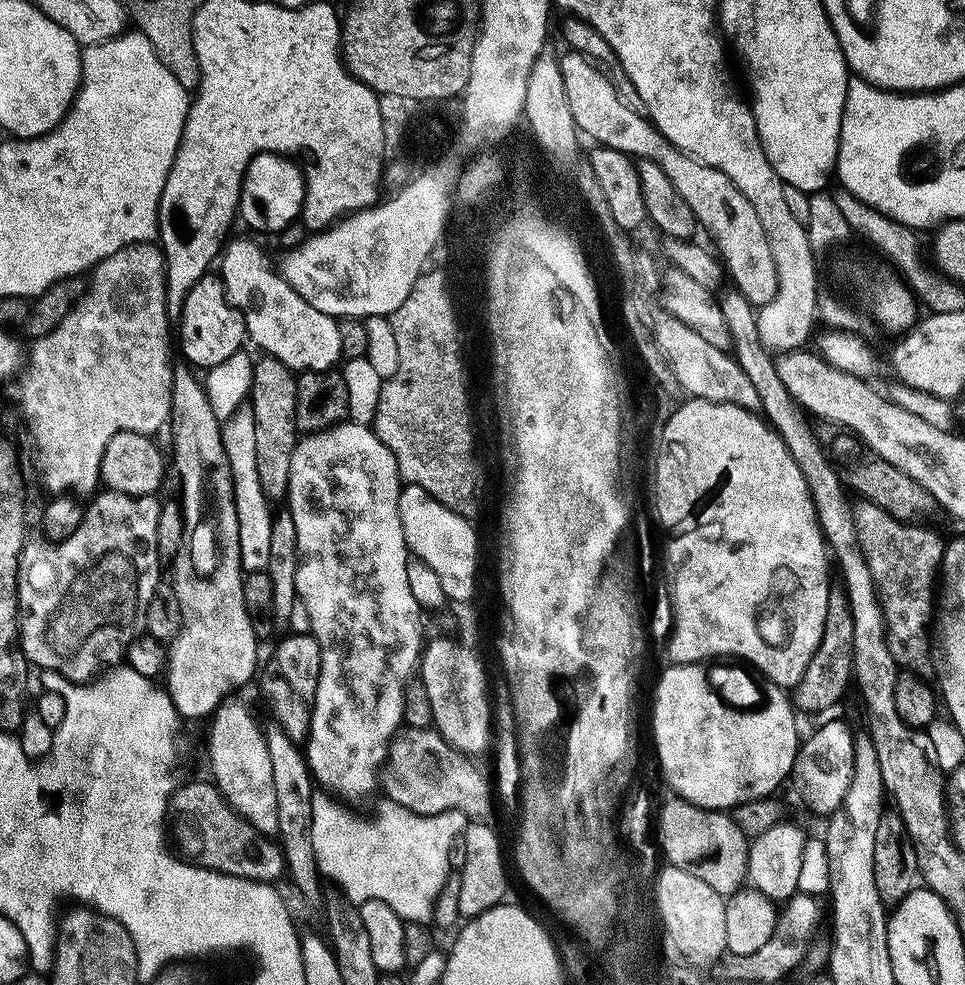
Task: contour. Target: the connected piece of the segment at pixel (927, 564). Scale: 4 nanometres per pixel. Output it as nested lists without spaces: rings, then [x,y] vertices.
[[[871,502],[855,505],[856,532],[876,583],[883,608],[890,653],[901,669],[927,677],[934,668],[934,640],[930,629],[938,608],[938,581],[944,567],[946,540],[932,528],[897,520]]]

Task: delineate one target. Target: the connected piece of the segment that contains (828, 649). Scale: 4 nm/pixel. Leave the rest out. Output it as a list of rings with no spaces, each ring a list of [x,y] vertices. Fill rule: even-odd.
[[[834,586],[827,603],[826,630],[823,642],[818,648],[802,682],[794,690],[792,701],[796,710],[804,714],[818,714],[834,707],[849,690],[853,681],[855,620],[846,589]]]

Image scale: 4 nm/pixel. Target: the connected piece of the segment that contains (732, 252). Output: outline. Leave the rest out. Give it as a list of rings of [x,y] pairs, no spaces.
[[[568,54],[568,57],[563,57],[560,66],[565,76],[566,94],[575,127],[580,132],[584,131],[590,139],[597,140],[594,141],[597,145],[623,152],[640,162],[658,165],[666,178],[670,178],[674,190],[678,190],[686,206],[694,210],[697,221],[712,231],[712,236],[720,247],[719,255],[722,257],[723,267],[728,276],[732,275],[739,293],[753,306],[770,303],[779,290],[774,245],[768,239],[768,232],[762,226],[756,208],[750,206],[742,190],[738,190],[738,186],[734,186],[734,182],[730,182],[730,178],[726,178],[726,174],[722,174],[717,168],[706,166],[695,156],[675,148],[660,133],[659,128],[649,123],[643,115],[640,117],[630,105],[623,104],[615,86],[587,56]]]

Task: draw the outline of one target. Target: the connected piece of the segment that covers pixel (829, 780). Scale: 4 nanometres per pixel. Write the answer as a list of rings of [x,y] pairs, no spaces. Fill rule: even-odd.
[[[840,720],[824,724],[812,737],[803,741],[796,756],[796,765],[792,767],[790,785],[802,803],[808,804],[812,812],[833,814],[846,802],[847,791],[855,774],[854,733]]]

